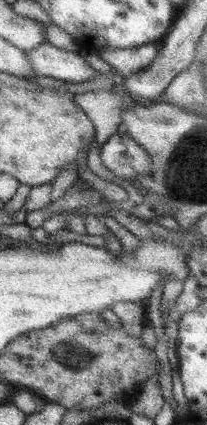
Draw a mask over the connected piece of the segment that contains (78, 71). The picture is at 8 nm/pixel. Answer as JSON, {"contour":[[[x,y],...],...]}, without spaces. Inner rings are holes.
{"contour":[[[49,42],[31,50],[29,59],[36,74],[65,82],[83,83],[95,72],[84,59],[83,51],[68,51]]]}

